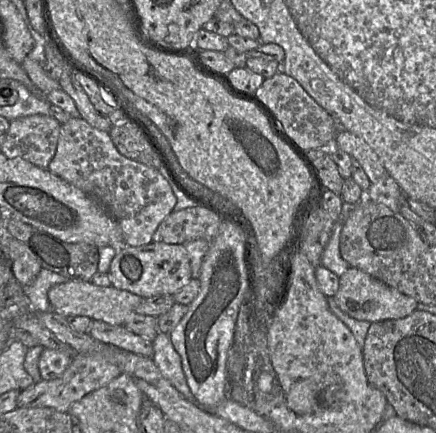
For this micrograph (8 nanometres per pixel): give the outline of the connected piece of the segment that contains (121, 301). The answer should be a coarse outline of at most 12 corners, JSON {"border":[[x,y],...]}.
{"border":[[68,280],[48,291],[51,310],[124,325],[142,297]]}

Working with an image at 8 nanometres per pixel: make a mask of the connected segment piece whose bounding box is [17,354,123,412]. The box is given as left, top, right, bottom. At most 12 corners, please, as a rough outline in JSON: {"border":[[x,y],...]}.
{"border":[[76,354],[60,377],[21,390],[18,407],[68,412],[123,372]]}

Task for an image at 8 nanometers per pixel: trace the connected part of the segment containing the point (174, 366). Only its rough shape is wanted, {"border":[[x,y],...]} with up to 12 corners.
{"border":[[170,334],[152,341],[152,359],[161,374],[189,402],[192,394]]}

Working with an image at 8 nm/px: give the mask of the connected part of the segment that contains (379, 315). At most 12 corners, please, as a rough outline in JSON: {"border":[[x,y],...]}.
{"border":[[355,267],[339,277],[334,298],[354,319],[404,318],[414,298]]}

